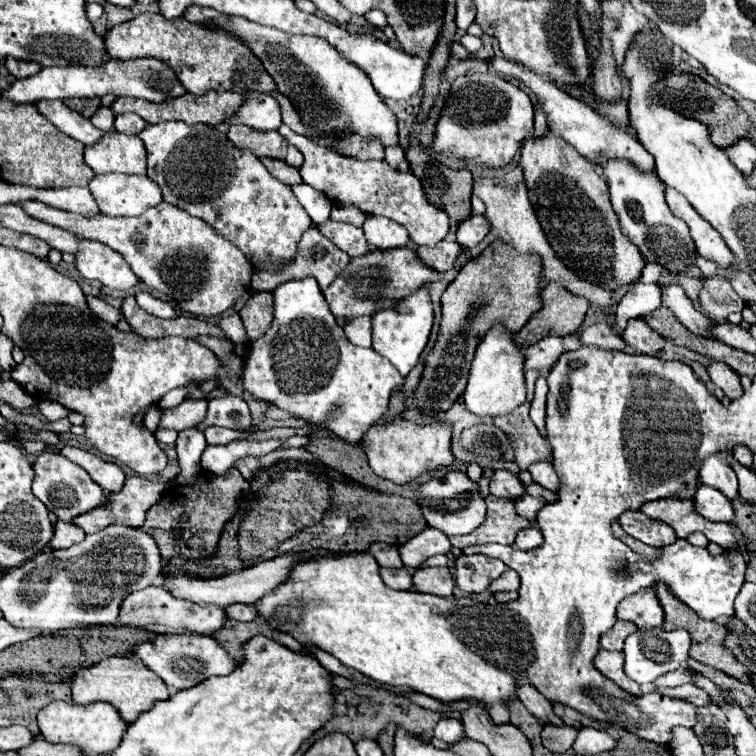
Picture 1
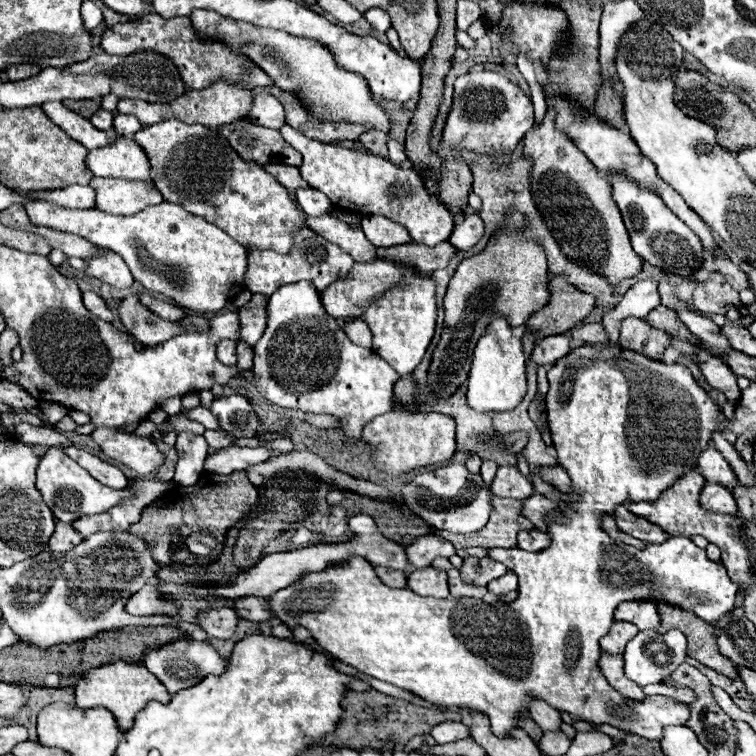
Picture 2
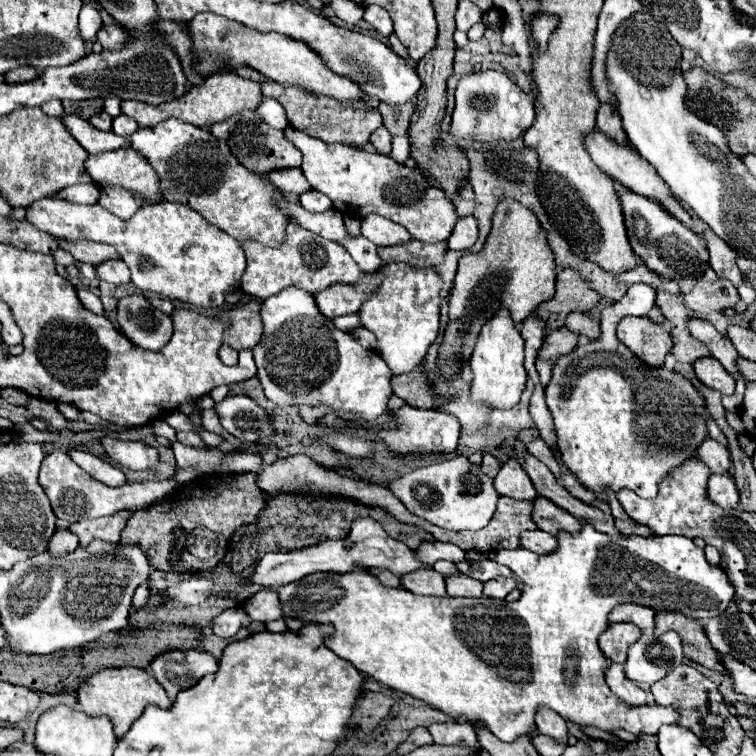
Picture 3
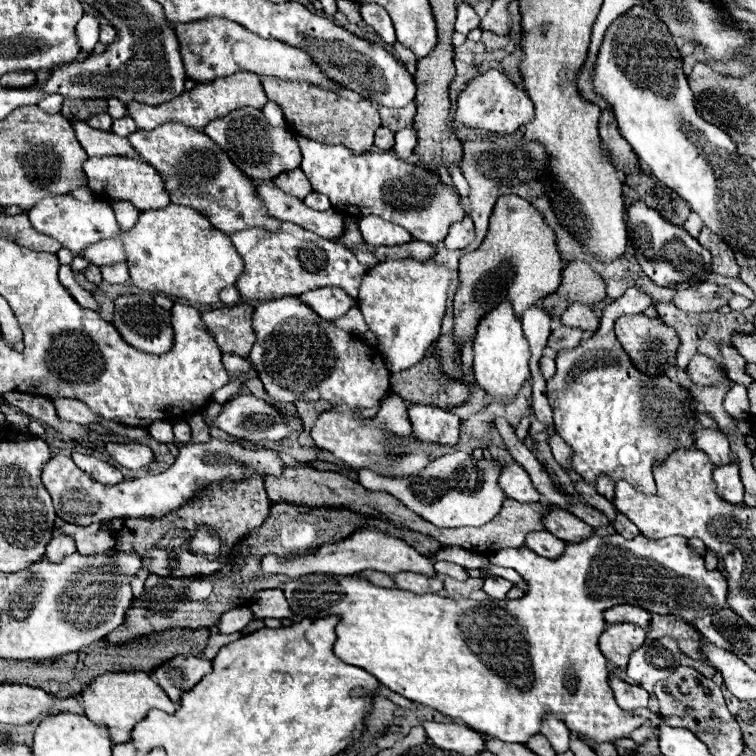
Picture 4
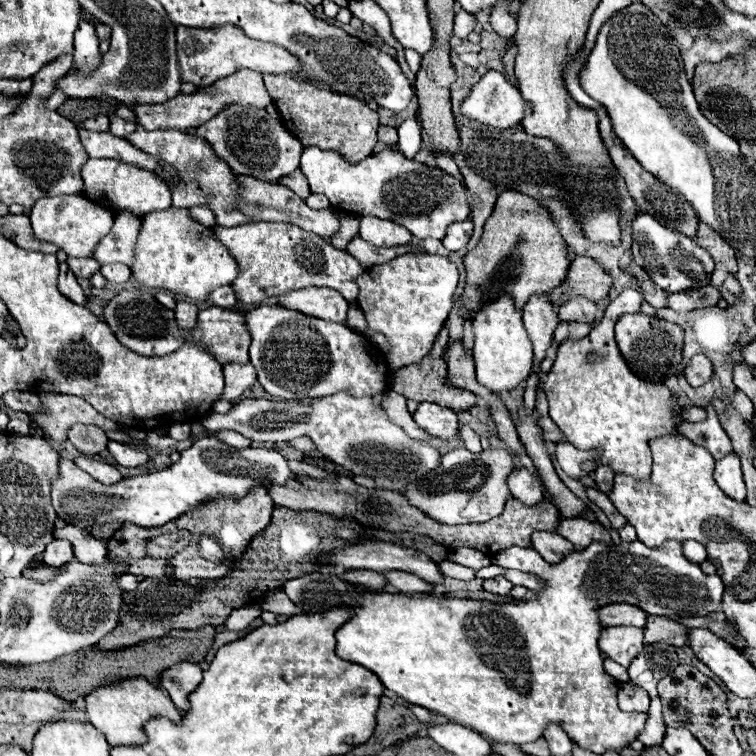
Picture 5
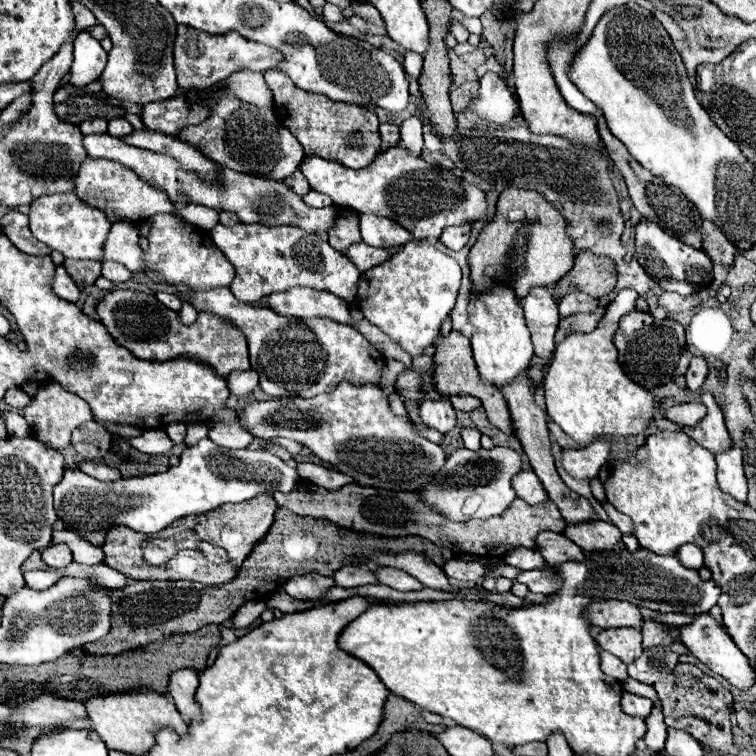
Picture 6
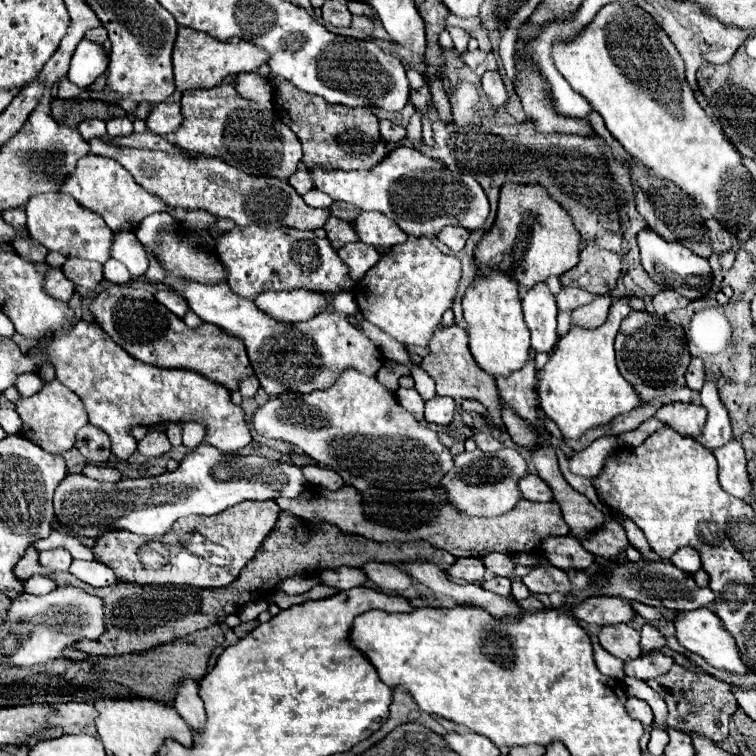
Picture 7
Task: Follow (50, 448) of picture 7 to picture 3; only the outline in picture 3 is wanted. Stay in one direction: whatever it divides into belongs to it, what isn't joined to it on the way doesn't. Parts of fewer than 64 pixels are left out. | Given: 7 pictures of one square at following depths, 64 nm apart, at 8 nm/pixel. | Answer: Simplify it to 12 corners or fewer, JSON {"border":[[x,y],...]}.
{"border":[[60,402],[58,410],[66,420],[78,422],[80,410],[78,406]]}

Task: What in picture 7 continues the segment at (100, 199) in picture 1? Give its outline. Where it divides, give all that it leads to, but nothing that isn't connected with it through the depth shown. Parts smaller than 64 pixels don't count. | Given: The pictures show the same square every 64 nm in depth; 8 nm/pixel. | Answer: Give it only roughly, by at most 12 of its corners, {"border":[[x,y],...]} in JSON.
{"border":[[134,232],[114,234],[112,258],[134,278],[150,264],[146,248]]}

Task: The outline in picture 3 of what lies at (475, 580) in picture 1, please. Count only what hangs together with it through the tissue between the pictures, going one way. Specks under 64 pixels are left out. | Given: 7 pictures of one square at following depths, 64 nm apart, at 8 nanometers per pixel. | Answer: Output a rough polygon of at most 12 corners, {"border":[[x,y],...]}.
{"border":[[492,560],[470,562],[472,578],[480,582],[514,576],[510,568]]}

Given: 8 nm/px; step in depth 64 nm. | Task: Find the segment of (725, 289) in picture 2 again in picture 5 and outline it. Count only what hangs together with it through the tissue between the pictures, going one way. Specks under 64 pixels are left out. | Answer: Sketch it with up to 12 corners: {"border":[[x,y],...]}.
{"border":[[714,286],[668,294],[666,308],[690,312],[716,306]]}

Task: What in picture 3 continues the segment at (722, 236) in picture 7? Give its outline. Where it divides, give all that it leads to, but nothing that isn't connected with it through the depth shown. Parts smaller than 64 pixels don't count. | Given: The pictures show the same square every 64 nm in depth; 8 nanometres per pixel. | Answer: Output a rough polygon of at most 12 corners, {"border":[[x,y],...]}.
{"border":[[708,228],[702,238],[710,266],[720,278],[740,286],[744,277],[736,252]]}

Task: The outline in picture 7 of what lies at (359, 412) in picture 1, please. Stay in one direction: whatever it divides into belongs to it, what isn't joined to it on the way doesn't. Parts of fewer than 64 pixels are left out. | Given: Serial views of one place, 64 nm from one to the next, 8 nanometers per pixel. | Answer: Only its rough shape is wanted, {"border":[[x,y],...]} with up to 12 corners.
{"border":[[166,272],[204,322],[244,342],[268,394],[376,376],[386,358],[336,294],[308,322],[280,324],[226,282]]}

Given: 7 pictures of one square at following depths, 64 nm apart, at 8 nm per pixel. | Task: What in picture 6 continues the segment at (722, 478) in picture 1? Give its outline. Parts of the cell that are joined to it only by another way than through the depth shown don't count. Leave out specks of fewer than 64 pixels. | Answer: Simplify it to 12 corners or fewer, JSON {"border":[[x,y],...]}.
{"border":[[702,392],[708,414],[696,428],[656,419],[659,430],[688,434],[712,454],[732,446],[724,414],[712,392]]}

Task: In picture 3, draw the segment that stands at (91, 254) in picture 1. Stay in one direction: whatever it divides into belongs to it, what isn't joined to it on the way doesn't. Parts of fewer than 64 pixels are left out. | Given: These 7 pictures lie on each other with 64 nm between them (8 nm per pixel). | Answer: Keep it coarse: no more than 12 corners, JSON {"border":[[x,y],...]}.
{"border":[[108,260],[94,268],[100,280],[122,286],[130,270],[122,260]]}

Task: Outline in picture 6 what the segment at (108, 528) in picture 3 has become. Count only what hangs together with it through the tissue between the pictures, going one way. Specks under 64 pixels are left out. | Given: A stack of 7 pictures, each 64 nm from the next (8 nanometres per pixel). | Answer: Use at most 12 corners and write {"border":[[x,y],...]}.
{"border":[[56,530],[50,546],[66,544],[74,560],[100,564],[104,552],[70,530]]}

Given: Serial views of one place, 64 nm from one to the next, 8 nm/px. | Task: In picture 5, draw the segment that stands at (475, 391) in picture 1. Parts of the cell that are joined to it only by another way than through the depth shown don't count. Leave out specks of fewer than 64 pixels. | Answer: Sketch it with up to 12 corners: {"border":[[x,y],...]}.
{"border":[[510,296],[474,316],[476,378],[508,392],[532,370],[532,342]]}

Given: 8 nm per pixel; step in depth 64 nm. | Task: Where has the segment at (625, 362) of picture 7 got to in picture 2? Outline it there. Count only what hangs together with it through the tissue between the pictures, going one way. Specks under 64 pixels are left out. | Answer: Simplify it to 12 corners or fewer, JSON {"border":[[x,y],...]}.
{"border":[[624,318],[620,346],[660,360],[670,336],[642,318]]}

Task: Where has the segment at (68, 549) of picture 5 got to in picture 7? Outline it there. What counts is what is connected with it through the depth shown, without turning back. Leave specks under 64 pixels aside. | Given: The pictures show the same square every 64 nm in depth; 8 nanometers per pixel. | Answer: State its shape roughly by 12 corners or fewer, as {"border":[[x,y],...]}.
{"border":[[62,548],[40,552],[38,562],[50,572],[68,572],[72,556]]}

